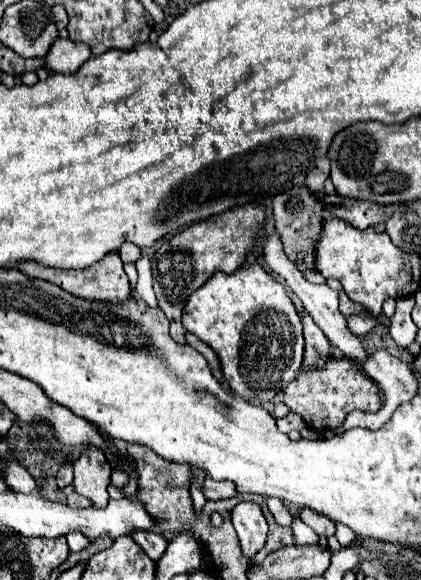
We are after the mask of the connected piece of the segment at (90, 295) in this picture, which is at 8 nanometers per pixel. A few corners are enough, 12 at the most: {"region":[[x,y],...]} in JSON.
{"region":[[119,252],[87,270],[45,268],[33,260],[17,270],[99,302],[129,300],[131,284]]}

